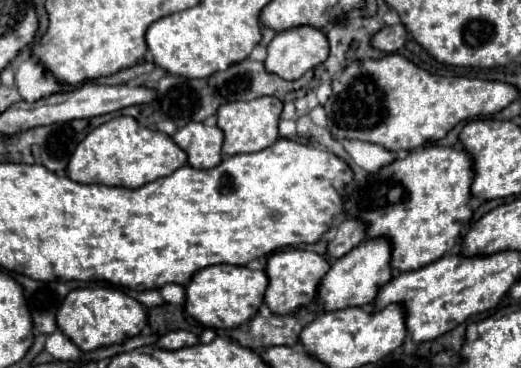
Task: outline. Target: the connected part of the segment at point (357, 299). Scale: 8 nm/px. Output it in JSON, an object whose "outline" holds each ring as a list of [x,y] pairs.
{"outline":[[[373,238],[373,240],[363,240],[357,248],[347,252],[343,258],[335,260],[321,280],[315,296],[315,306],[319,306],[325,312],[335,312],[343,308],[359,308],[367,306],[373,302],[375,294],[383,284],[391,280],[391,244],[387,238]]]}

